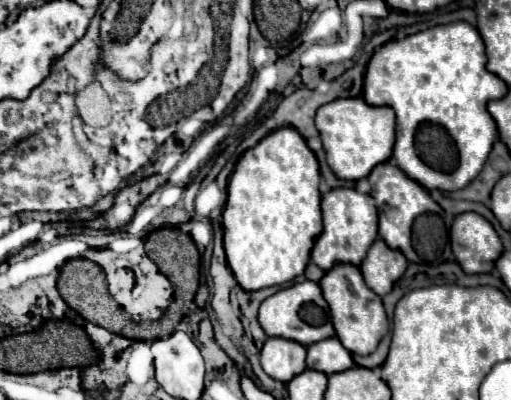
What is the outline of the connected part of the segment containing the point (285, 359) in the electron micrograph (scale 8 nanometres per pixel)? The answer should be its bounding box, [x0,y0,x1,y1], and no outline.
[261,338,307,382]

